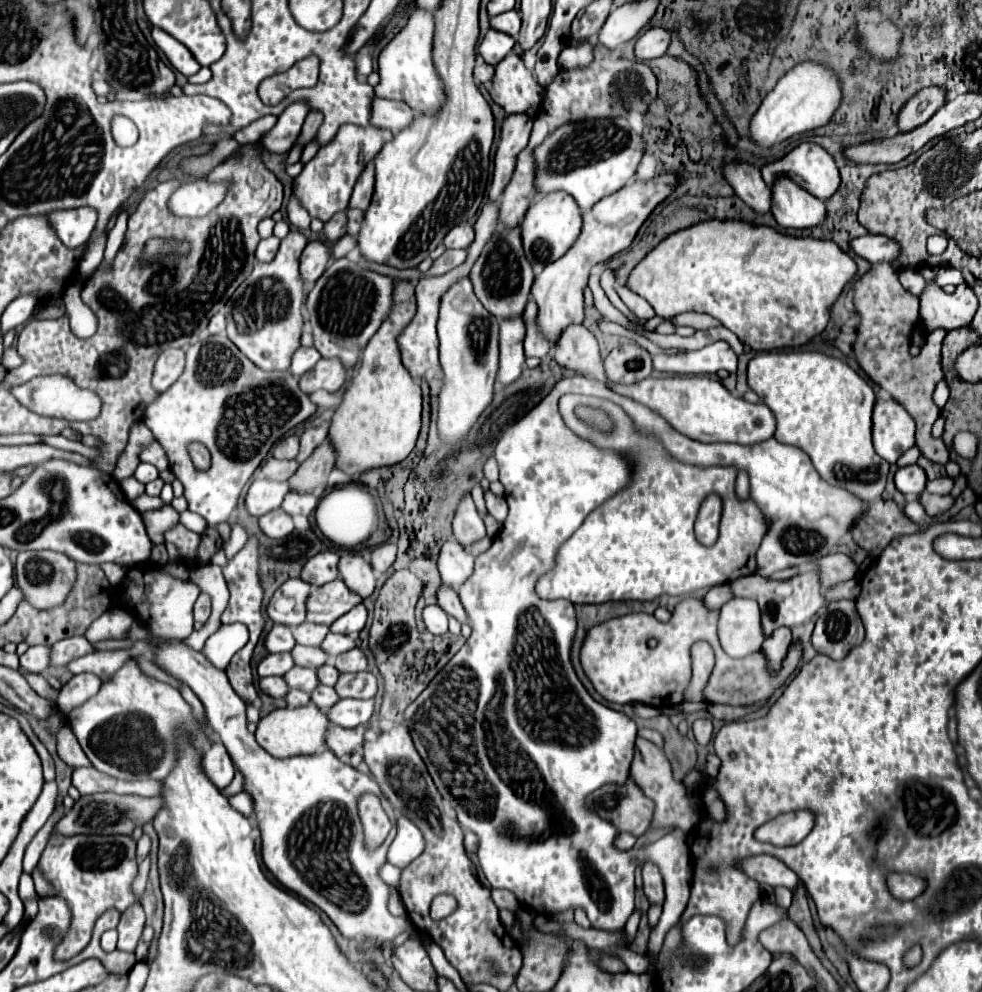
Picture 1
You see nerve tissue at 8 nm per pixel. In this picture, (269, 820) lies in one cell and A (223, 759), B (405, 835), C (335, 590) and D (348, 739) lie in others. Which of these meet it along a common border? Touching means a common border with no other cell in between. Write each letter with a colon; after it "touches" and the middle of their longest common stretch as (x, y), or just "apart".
A: touches (228, 753)
B: touches (387, 852)
C: apart
D: touches (331, 750)

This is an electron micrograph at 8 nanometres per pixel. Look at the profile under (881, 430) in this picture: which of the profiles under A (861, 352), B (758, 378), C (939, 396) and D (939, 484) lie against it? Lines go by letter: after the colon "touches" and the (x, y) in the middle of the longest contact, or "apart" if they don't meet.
A: touches (910, 414)
B: touches (872, 436)
C: apart
D: apart

